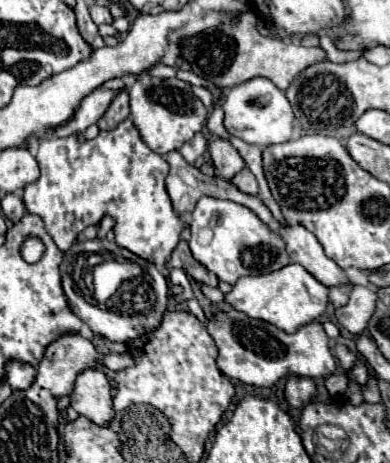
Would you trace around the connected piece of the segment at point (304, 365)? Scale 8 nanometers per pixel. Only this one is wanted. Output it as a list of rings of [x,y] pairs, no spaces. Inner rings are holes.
[[[231,309],[227,313],[217,313],[207,323],[207,329],[219,347],[217,365],[221,373],[255,387],[271,387],[287,375],[313,379],[329,377],[337,369],[335,357],[329,349],[329,337],[319,321],[313,321],[301,327],[297,333],[289,335],[267,321],[251,319],[245,313]]]

